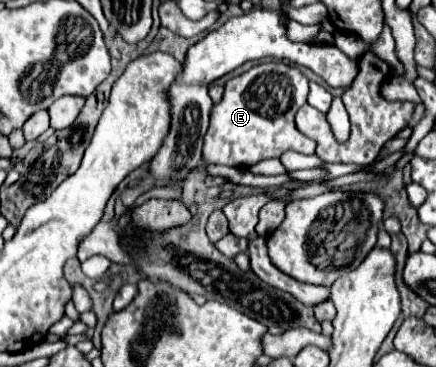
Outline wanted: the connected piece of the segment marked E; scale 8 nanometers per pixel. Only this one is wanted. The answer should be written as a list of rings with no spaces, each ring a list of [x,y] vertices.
[[[264,62],[234,76],[224,86],[222,102],[212,106],[210,128],[204,136],[204,158],[210,164],[252,166],[266,158],[280,158],[286,150],[314,154],[316,142],[306,138],[294,122],[300,106],[308,100],[308,78],[284,62]]]

